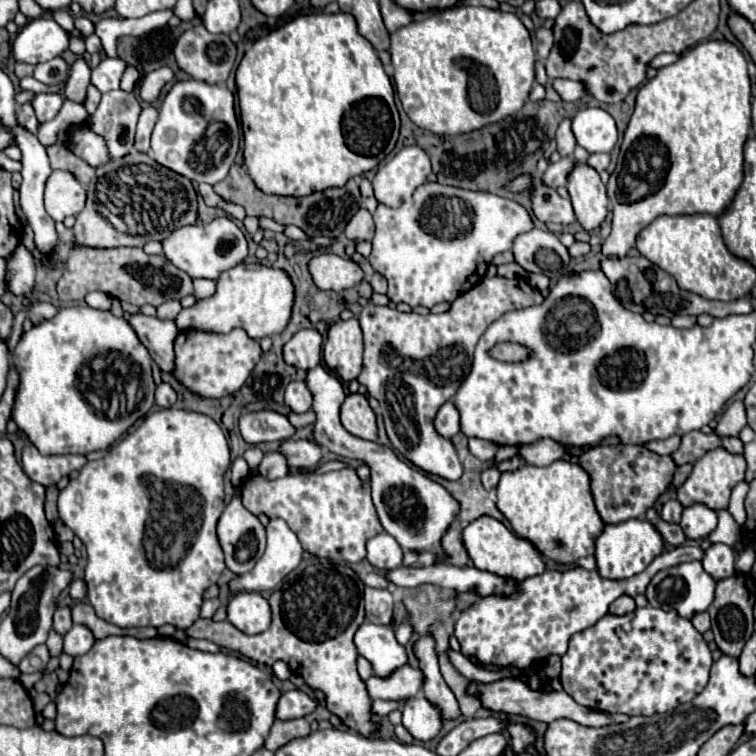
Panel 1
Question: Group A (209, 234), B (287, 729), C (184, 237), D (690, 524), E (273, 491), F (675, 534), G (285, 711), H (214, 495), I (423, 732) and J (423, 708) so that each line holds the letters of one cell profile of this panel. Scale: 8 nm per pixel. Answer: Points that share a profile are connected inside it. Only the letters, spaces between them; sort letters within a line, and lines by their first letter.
A C
B
D
E
F
G
H
I J

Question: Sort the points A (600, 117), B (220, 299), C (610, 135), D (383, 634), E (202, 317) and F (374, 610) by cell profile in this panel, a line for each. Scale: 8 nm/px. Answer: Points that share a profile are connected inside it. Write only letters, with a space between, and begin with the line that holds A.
A C
B E
D
F

